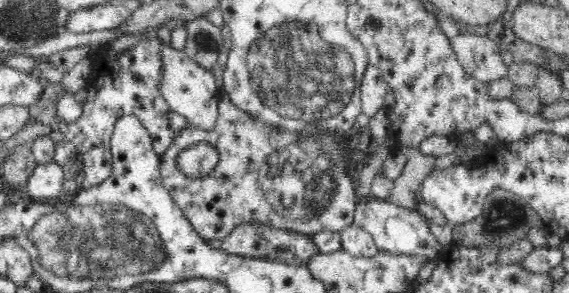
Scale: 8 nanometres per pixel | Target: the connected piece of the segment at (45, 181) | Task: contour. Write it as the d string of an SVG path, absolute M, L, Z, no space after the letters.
M54 161L35 166L27 179L26 191L31 198L53 198L63 196L63 170Z

